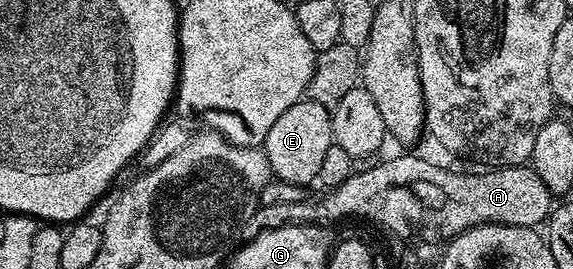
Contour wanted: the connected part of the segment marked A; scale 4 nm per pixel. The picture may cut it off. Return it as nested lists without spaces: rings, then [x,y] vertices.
[[[391,157],[380,160],[377,167],[369,171],[352,173],[345,183],[334,186],[320,201],[304,199],[297,203],[260,204],[239,225],[237,237],[246,243],[257,239],[265,231],[277,231],[286,225],[309,225],[312,223],[331,223],[342,217],[368,217],[387,229],[392,229],[399,237],[416,237],[419,241],[440,241],[446,243],[458,233],[471,229],[474,225],[520,225],[526,229],[539,227],[546,222],[553,208],[553,194],[541,181],[530,164],[504,165],[488,168],[488,173],[454,173],[451,169],[442,169],[423,157]]]

